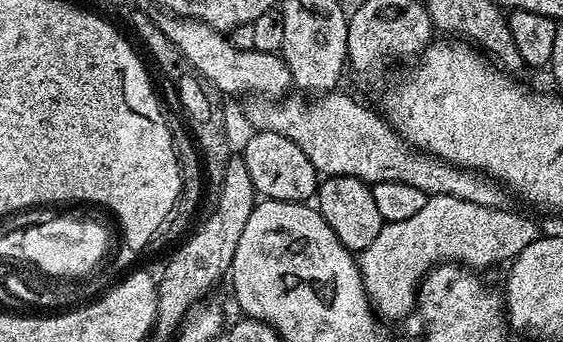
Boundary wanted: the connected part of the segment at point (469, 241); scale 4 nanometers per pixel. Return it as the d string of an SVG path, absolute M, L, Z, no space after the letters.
M440 194L427 196L424 207L412 218L383 223L372 246L356 256L362 285L377 315L387 321L398 320L409 312L411 315L418 303L419 284L431 268L439 264L460 264L463 268L483 270L493 264L505 265L513 261L524 246L532 246L540 235L537 222L522 212L508 209L506 206L489 208L476 202L464 202L464 198L452 194Z

